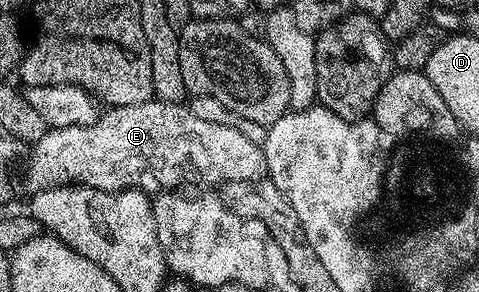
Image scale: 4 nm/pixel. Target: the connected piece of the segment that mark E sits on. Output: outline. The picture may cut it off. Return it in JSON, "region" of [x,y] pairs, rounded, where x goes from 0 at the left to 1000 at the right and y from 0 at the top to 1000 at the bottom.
{"region":[[[313,339],[290,353],[288,360],[240,360],[221,370],[217,384],[205,397],[196,428],[182,435],[132,435],[129,442],[96,438],[90,476],[67,486],[61,524],[61,568],[52,579],[52,647],[54,664],[88,661],[92,647],[121,647],[134,634],[180,634],[186,647],[205,647],[207,654],[223,654],[225,661],[246,661],[251,647],[299,647],[313,668],[326,668],[338,651],[370,654],[378,634],[447,634],[459,637],[474,620],[526,620],[543,610],[553,592],[553,527],[547,500],[534,483],[516,476],[516,462],[507,462],[486,428],[459,428],[457,421],[432,421],[426,408],[407,408],[407,394],[399,394],[392,356],[372,353],[365,346],[332,346]]]}

